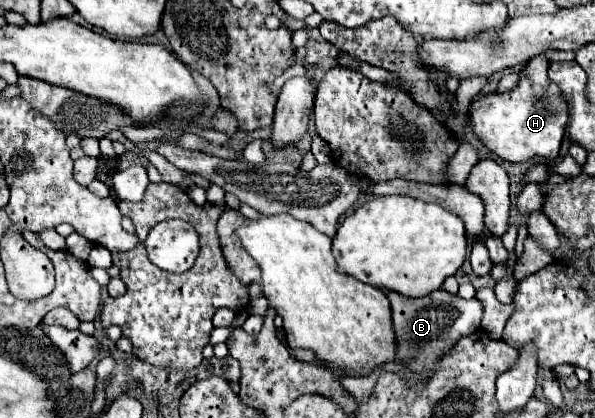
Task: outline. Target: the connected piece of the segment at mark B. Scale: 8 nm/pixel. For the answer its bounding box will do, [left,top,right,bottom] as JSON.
[386,288,482,384]

